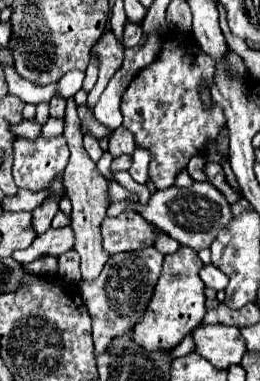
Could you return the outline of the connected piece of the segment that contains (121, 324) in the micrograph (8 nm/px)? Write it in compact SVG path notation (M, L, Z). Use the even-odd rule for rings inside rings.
M154 247L130 251L130 253L118 253L108 259L108 263L104 265L104 269L96 281L80 283L82 299L92 317L94 357L102 355L102 351L108 347L110 339L132 333L136 321L140 321L140 317L146 313L148 301L154 293L154 285L160 277L162 259L164 259L164 255L160 251L156 251Z

